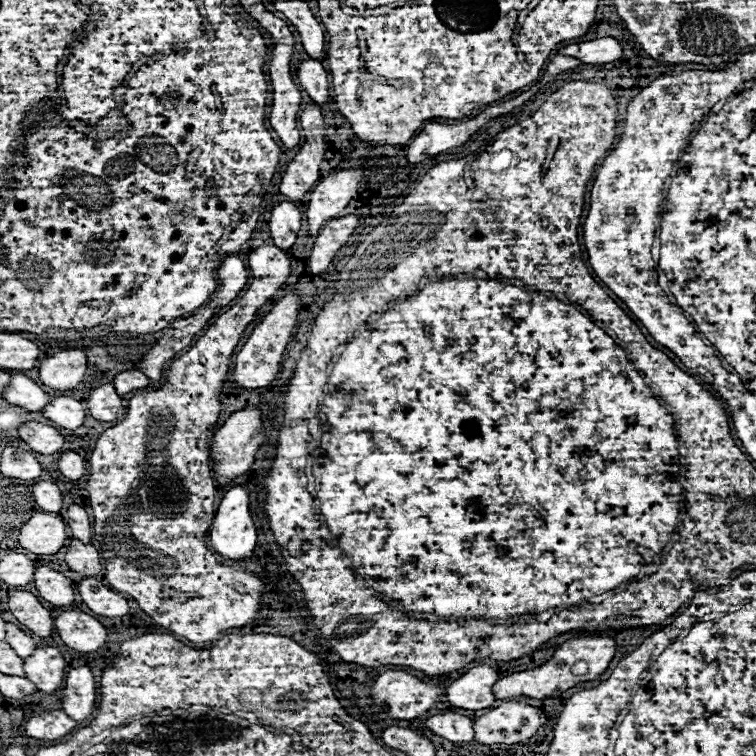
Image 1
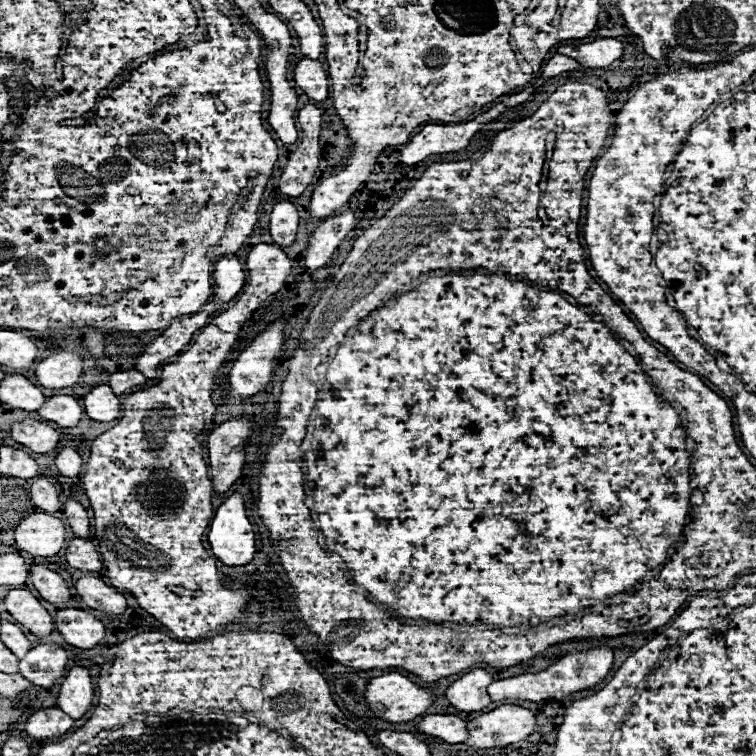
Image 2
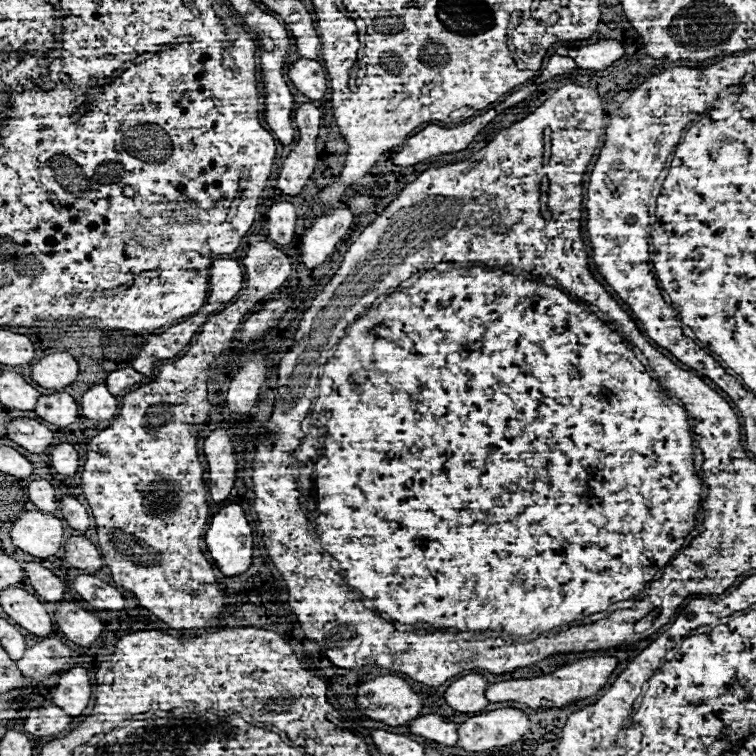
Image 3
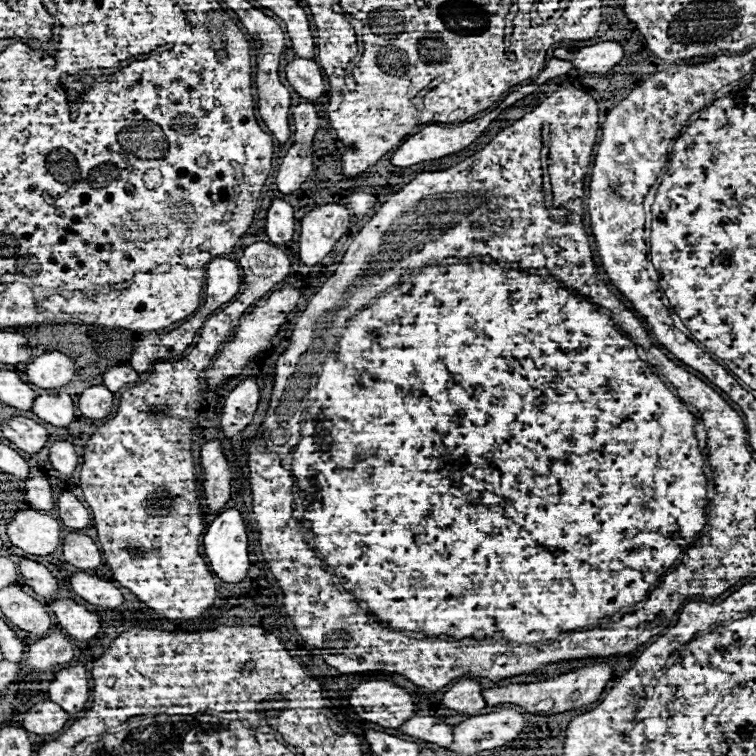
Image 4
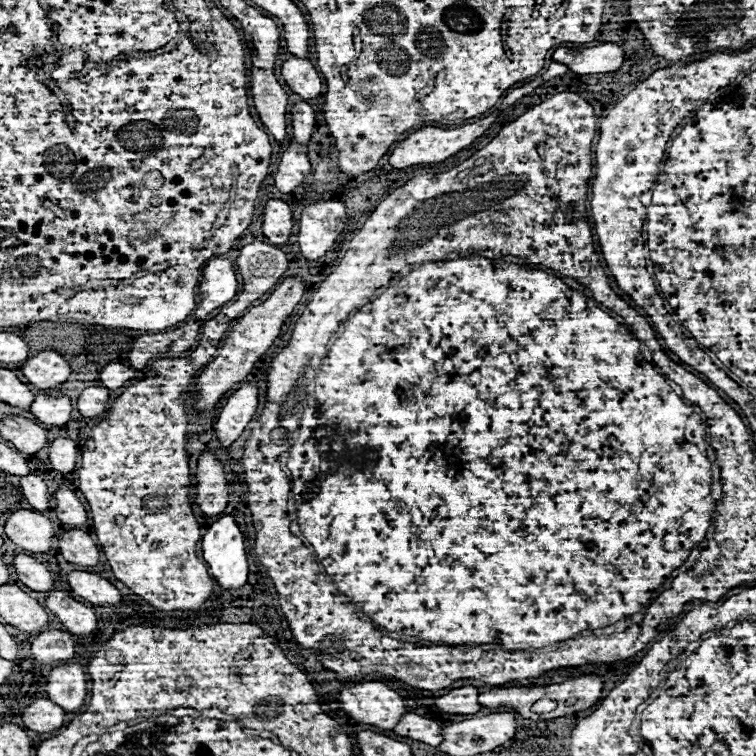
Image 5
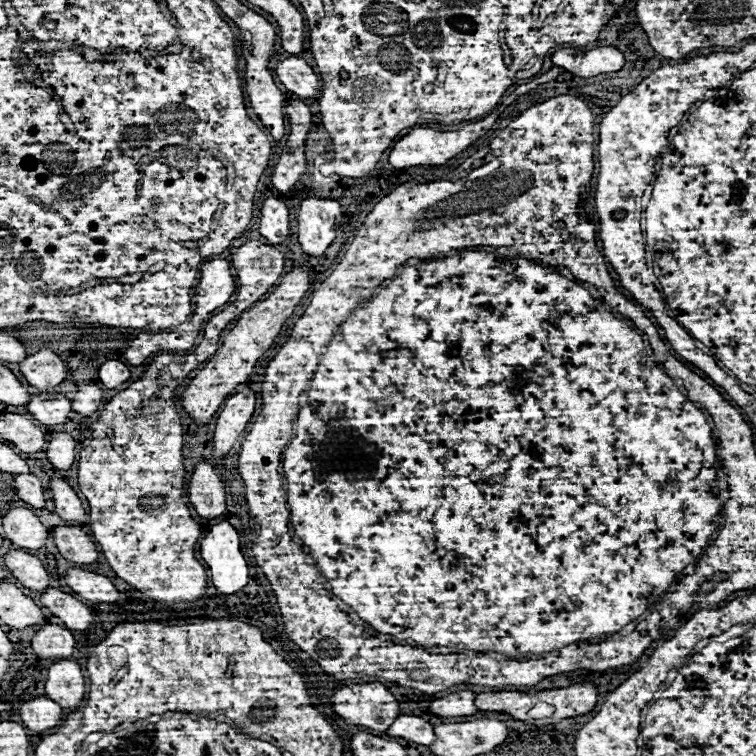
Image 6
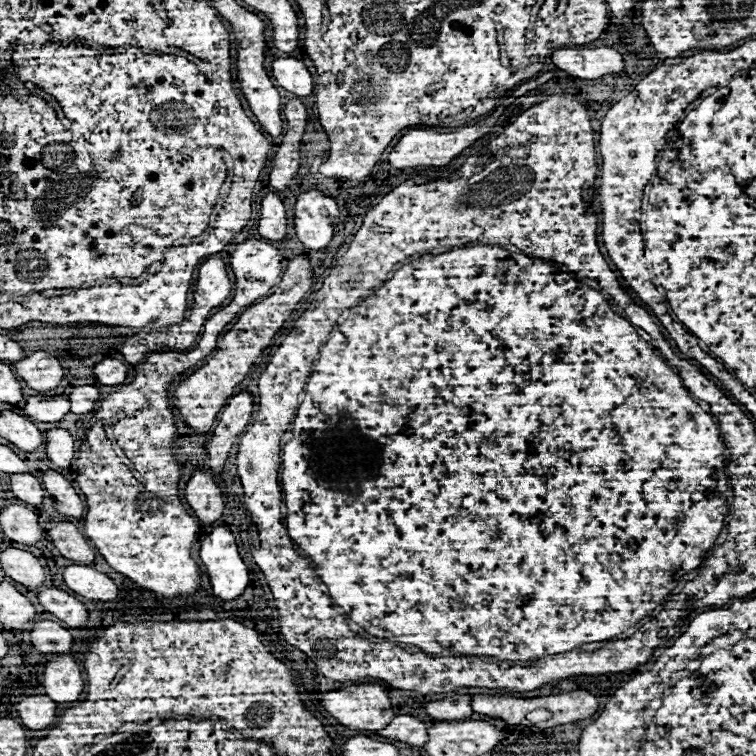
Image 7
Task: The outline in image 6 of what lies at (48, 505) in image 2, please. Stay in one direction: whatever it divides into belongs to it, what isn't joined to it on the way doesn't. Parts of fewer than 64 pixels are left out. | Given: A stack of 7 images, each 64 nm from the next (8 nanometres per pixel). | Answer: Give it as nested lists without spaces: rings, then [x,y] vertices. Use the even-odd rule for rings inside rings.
[[[18,474],[14,476],[14,488],[20,500],[28,502],[32,508],[44,508],[46,506],[46,490],[38,476],[34,474]]]

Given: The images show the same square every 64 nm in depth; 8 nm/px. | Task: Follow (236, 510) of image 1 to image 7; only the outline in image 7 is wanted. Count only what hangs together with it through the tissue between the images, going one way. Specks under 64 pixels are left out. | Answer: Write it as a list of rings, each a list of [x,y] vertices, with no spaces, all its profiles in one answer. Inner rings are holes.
[[[216,526],[202,540],[200,560],[204,564],[204,572],[210,578],[212,596],[222,602],[230,602],[242,596],[250,582],[248,568],[238,554],[232,532],[226,526]]]

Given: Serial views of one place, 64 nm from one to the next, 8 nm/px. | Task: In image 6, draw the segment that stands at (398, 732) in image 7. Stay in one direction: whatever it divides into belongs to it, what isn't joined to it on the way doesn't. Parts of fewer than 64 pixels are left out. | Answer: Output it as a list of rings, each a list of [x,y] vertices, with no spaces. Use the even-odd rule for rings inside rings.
[[[400,714],[394,724],[386,730],[386,734],[392,738],[404,738],[420,746],[430,746],[436,740],[434,726],[428,720],[412,714]]]

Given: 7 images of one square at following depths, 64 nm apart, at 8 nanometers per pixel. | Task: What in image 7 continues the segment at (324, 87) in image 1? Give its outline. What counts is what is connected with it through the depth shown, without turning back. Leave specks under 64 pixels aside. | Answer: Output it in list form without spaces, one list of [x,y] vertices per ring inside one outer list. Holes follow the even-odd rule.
[[[276,58],[272,62],[272,76],[284,90],[296,94],[298,98],[308,96],[314,88],[310,72],[298,58]]]

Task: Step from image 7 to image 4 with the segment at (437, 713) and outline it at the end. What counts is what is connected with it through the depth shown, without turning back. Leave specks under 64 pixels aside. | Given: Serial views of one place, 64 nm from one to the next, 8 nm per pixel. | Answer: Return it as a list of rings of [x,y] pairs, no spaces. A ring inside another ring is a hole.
[[[464,680],[460,684],[454,684],[442,698],[442,706],[456,710],[458,714],[478,714],[486,702],[480,696],[482,688],[474,680]]]

